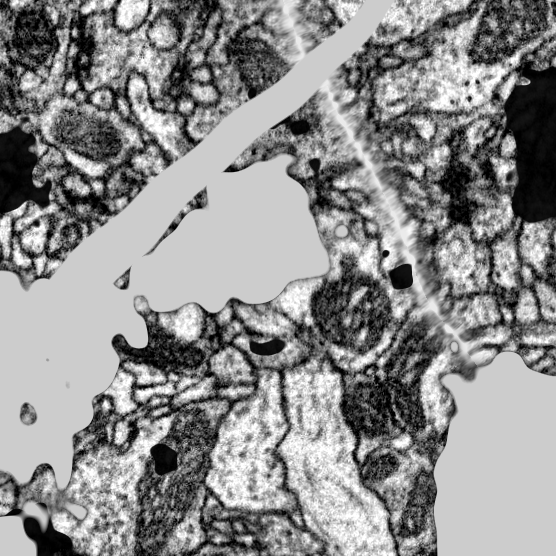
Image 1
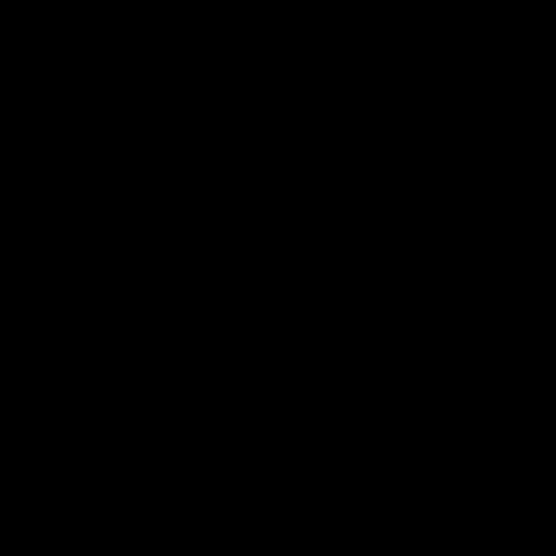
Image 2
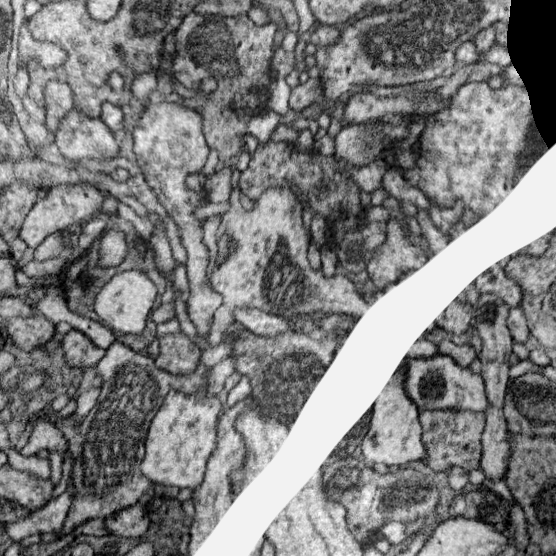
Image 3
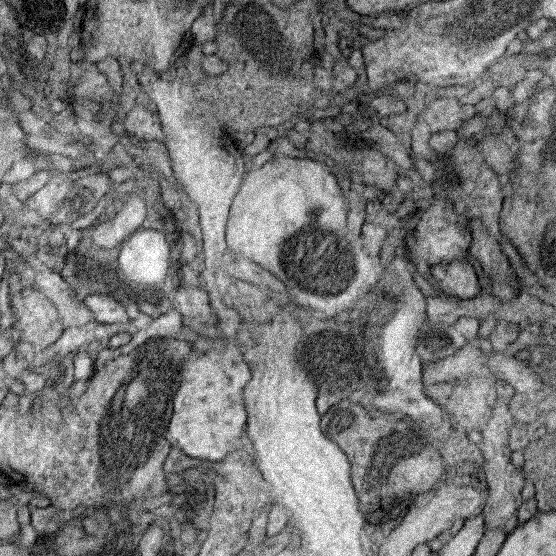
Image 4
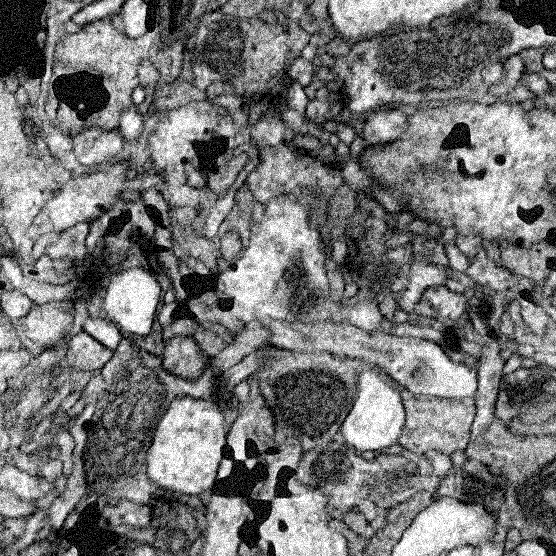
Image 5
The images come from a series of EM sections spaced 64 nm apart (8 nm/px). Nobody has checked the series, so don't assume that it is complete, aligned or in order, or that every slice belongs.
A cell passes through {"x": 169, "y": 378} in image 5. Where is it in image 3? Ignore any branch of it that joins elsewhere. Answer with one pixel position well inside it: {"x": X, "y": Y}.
{"x": 108, "y": 447}

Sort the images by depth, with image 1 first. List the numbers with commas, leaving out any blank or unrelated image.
1, 4, 3, 5

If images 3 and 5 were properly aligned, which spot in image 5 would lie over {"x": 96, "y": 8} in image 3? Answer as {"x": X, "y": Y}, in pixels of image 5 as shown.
{"x": 126, "y": 26}

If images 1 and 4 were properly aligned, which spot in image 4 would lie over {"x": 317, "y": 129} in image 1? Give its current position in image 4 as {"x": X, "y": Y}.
{"x": 295, "y": 82}

